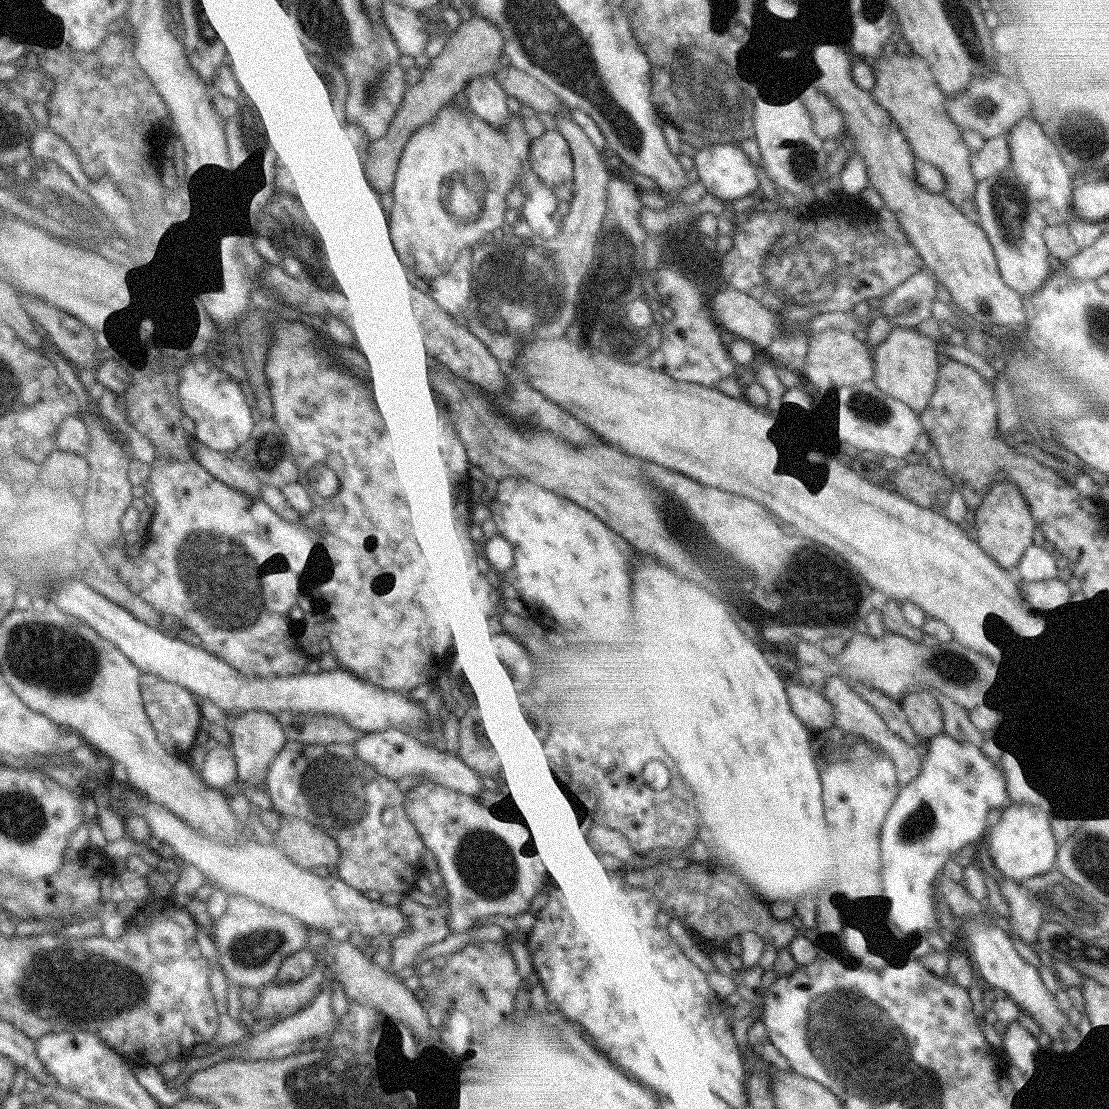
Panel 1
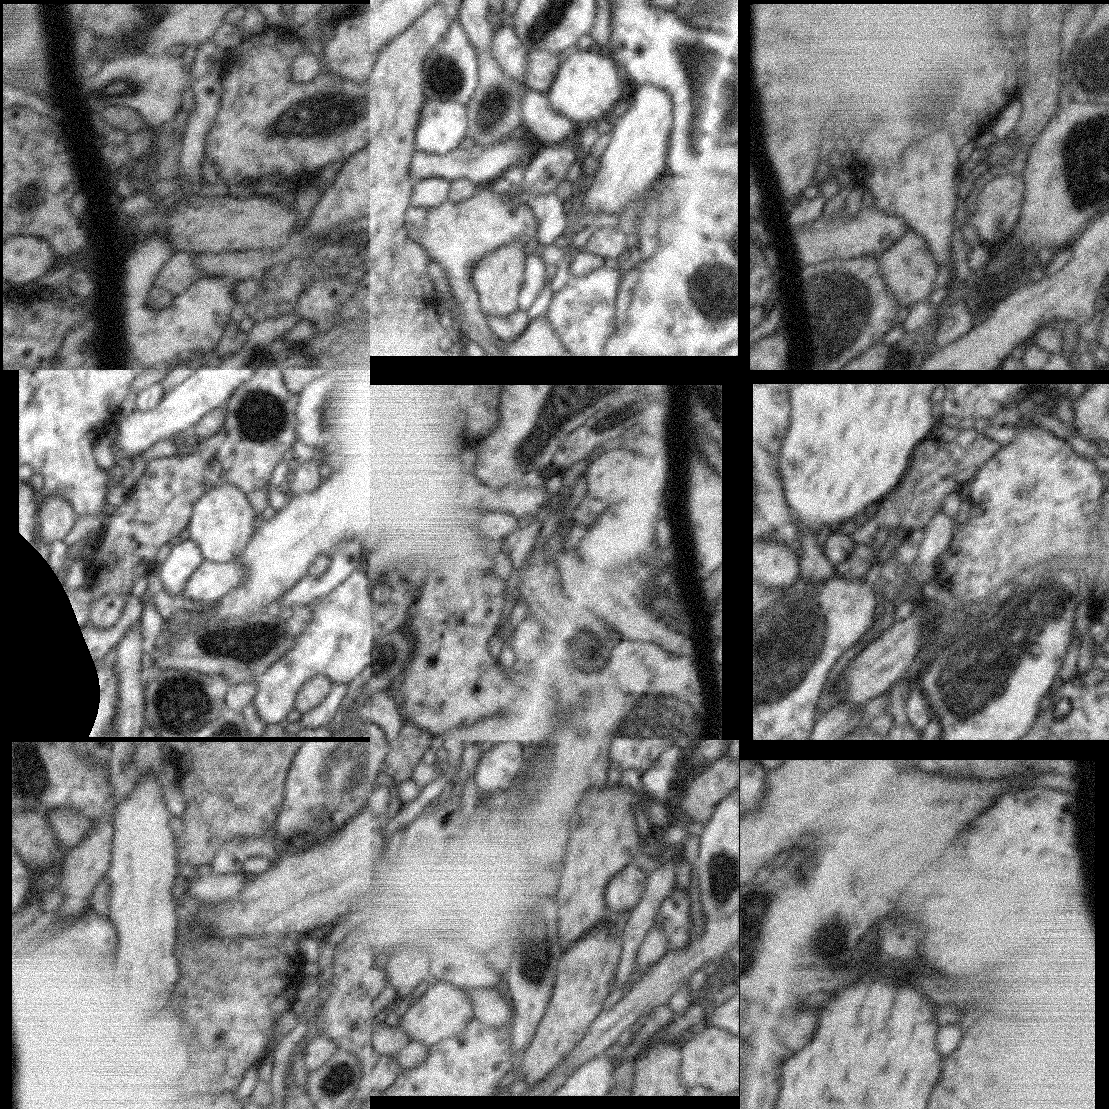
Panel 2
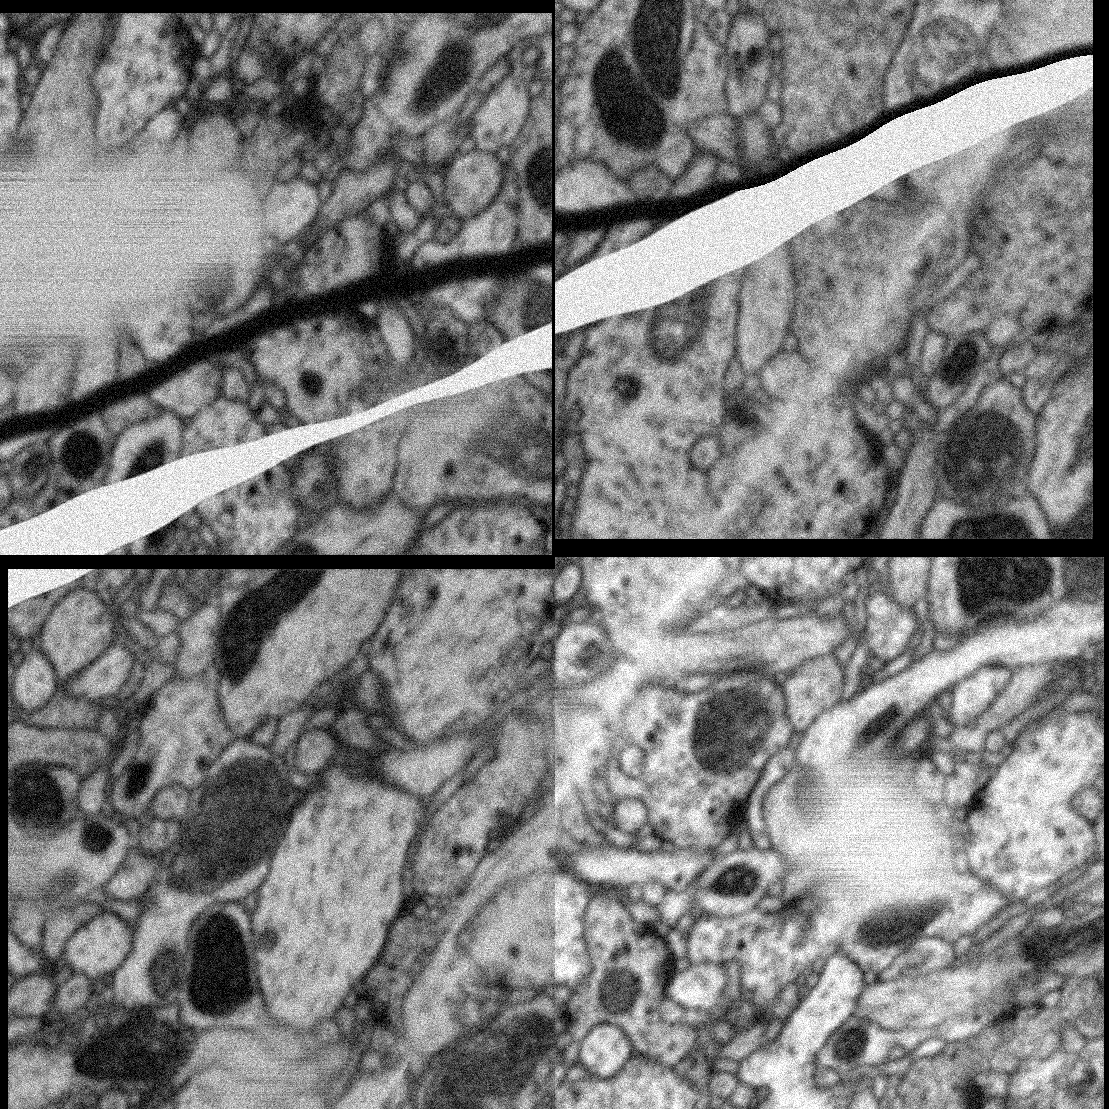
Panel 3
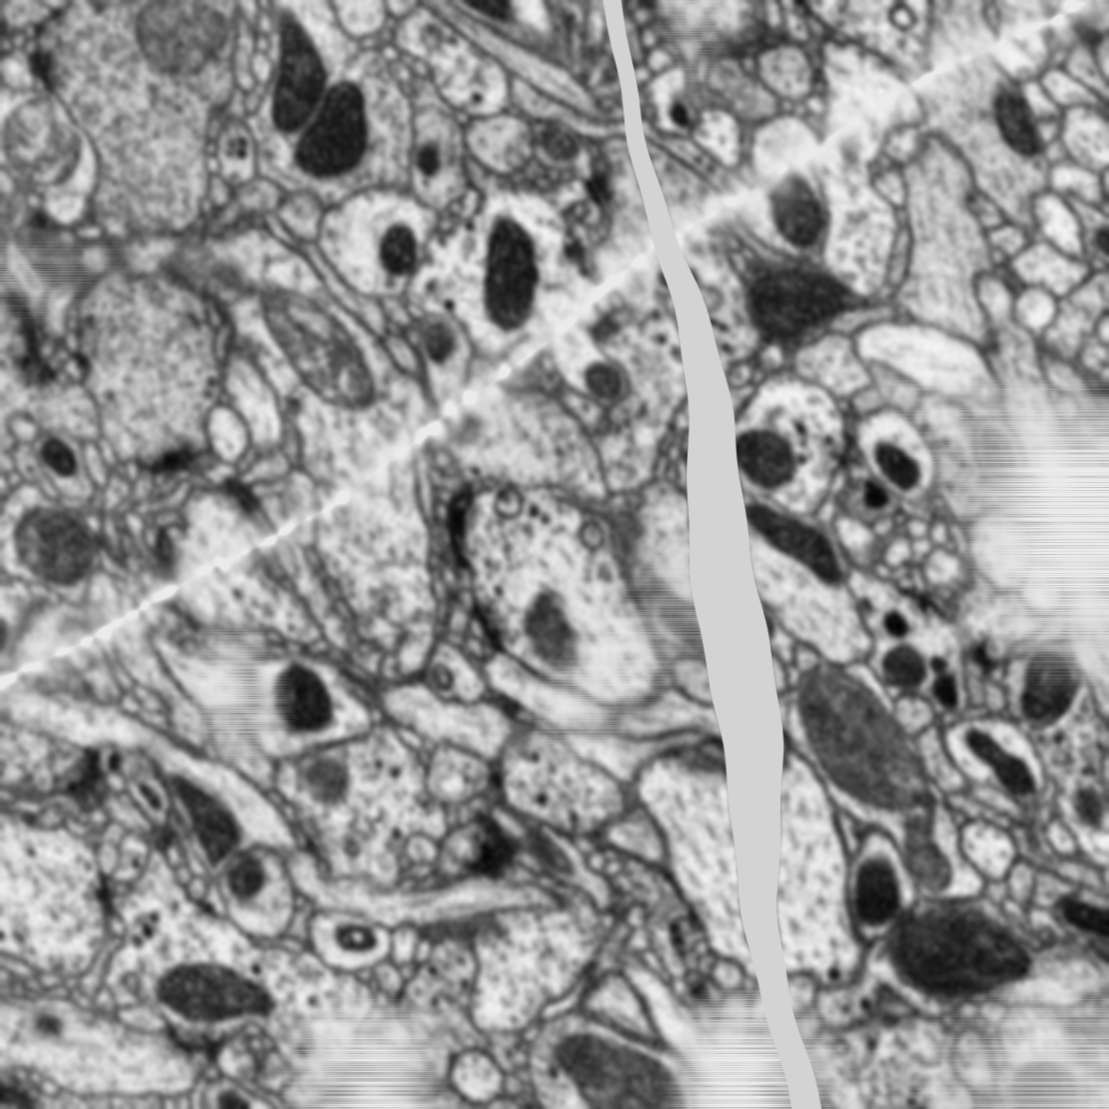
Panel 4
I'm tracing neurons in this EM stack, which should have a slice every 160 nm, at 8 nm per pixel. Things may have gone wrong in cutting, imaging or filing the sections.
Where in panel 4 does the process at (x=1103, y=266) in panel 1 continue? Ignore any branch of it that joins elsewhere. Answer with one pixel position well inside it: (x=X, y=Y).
(x=1035, y=309)

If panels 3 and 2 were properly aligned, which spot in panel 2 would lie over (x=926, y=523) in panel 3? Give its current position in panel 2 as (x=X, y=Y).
(x=1047, y=124)

